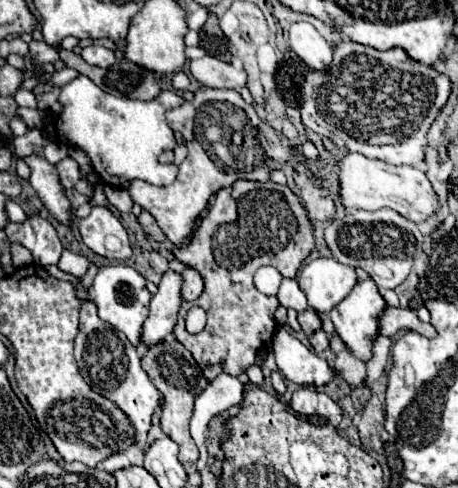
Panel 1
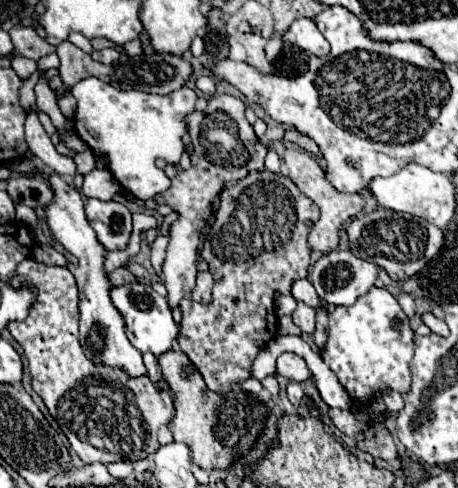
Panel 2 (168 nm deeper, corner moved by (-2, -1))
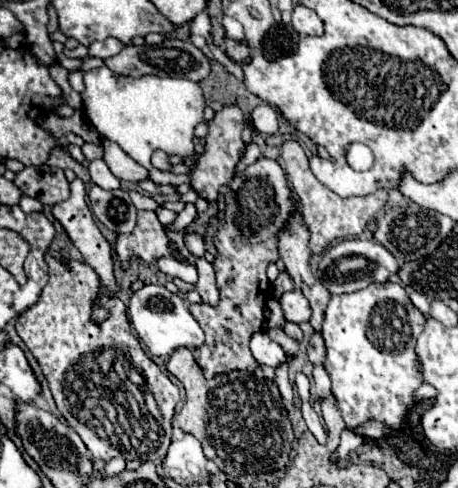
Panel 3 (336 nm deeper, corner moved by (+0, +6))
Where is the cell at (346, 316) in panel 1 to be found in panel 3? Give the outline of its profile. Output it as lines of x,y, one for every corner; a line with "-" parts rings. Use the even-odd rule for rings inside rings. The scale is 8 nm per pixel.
371,283
361,291
331,297
321,331
327,347
327,359
323,365
333,381
333,395
351,431
371,439
381,439
405,425
405,413
413,405
413,391
421,385
413,349
423,325
425,317
413,307
405,289
397,283

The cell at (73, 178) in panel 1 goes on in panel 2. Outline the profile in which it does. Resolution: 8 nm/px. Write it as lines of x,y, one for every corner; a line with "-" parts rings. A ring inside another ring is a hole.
89,148
83,150
83,152
79,152
79,154
75,154
73,160
77,164
77,172
83,174
83,176
89,174
91,170
95,170
95,154

